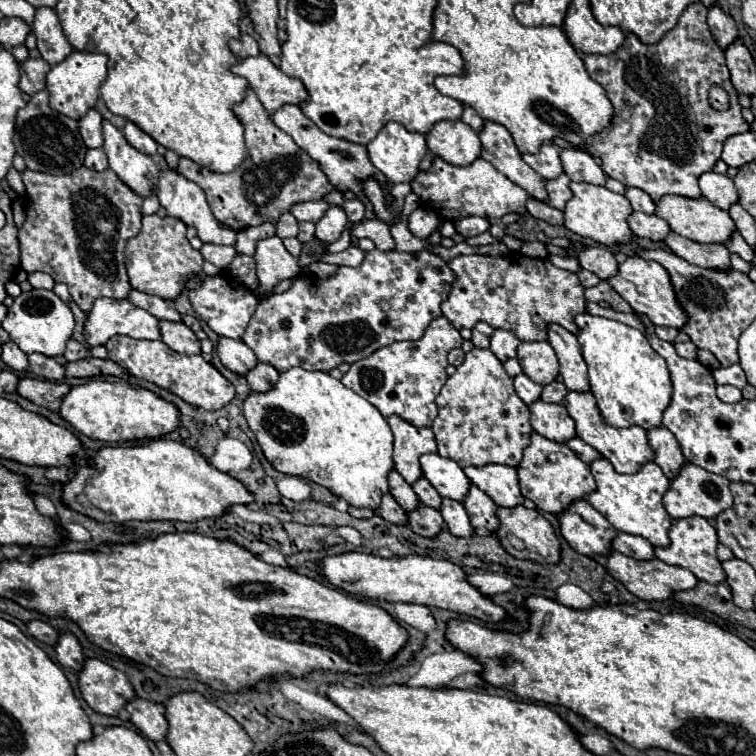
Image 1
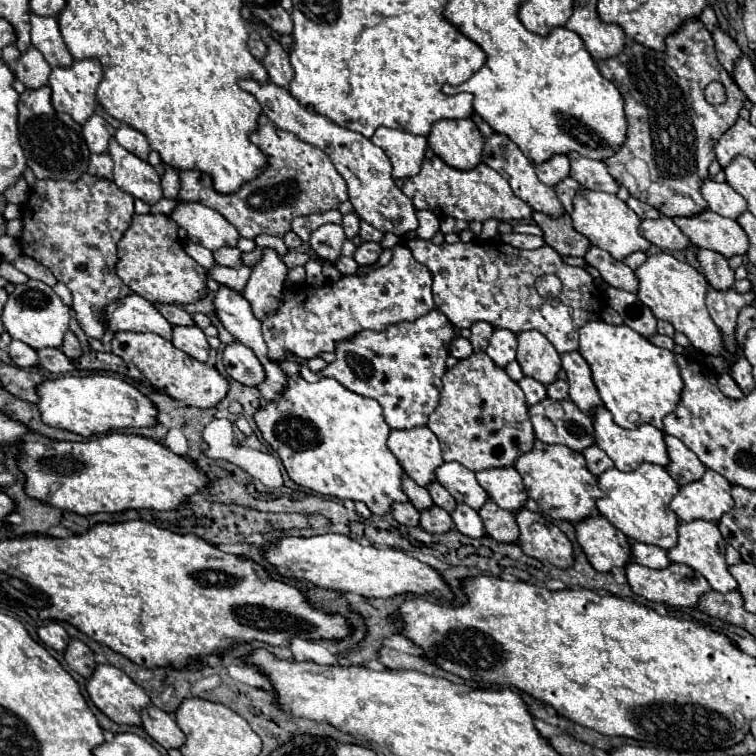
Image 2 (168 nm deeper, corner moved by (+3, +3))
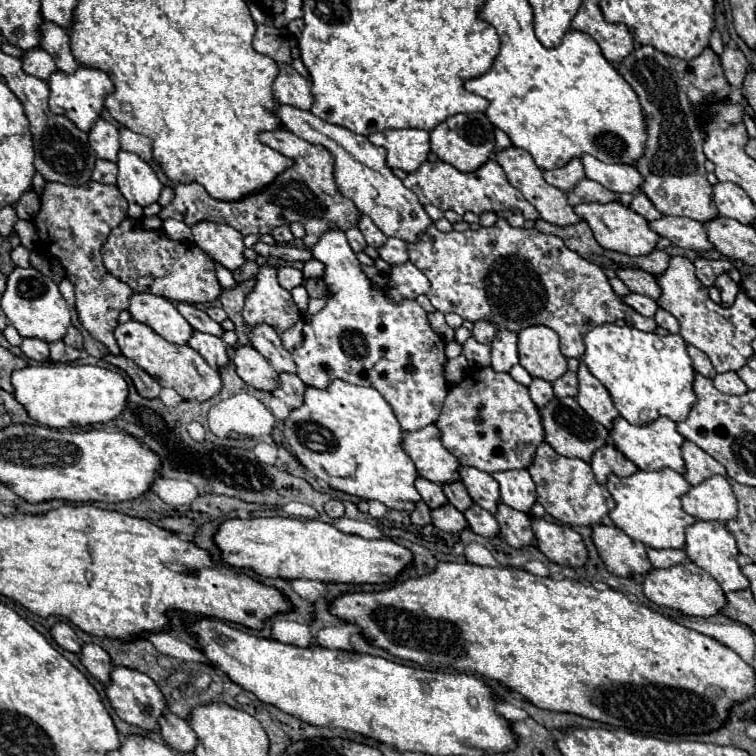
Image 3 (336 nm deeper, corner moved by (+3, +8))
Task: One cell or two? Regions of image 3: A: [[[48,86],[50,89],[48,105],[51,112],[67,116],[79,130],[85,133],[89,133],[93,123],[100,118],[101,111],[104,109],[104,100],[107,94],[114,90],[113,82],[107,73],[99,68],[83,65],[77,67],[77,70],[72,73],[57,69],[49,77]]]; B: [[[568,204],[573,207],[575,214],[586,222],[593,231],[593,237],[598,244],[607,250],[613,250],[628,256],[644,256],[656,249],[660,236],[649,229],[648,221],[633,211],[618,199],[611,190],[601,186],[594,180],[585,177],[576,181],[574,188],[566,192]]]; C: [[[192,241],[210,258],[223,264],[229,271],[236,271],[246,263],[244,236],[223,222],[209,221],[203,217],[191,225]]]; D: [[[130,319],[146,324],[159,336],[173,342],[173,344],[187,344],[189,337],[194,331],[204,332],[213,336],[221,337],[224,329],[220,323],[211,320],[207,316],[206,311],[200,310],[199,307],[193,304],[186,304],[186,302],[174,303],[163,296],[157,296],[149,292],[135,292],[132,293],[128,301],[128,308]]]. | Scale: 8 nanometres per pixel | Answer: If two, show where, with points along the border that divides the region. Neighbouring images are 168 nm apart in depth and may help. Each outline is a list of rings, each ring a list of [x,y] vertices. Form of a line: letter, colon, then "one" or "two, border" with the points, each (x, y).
A: one
B: two, border (617, 199), (604, 202), (582, 201), (573, 207)
C: one
D: two, border (174, 303), (178, 313), (194, 330)

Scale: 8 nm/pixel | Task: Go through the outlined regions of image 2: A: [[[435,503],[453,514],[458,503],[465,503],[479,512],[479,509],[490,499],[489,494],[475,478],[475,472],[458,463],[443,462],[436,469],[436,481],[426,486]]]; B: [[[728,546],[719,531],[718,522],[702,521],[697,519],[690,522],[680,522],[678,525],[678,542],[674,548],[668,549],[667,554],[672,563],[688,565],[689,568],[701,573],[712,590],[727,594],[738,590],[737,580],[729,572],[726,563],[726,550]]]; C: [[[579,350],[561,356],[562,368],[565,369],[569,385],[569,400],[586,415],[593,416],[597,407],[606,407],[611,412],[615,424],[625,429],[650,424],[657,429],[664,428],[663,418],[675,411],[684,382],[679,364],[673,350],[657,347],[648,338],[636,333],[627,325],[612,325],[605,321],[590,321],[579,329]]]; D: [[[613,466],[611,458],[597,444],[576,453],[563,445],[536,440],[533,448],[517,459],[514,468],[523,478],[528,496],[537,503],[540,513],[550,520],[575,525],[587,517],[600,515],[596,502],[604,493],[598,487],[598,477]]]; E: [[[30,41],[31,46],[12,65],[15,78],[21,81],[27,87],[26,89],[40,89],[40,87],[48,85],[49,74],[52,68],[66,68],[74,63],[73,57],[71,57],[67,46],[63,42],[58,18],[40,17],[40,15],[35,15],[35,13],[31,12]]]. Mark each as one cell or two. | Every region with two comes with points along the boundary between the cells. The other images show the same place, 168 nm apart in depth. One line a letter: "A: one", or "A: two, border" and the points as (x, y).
A: two, border (436, 479), (447, 491), (458, 502)
B: one
C: two, border (578, 351), (590, 369), (594, 386), (598, 390), (604, 406)
D: two, border (582, 453), (588, 470), (597, 478)
E: two, border (31, 44), (42, 55), (52, 67)

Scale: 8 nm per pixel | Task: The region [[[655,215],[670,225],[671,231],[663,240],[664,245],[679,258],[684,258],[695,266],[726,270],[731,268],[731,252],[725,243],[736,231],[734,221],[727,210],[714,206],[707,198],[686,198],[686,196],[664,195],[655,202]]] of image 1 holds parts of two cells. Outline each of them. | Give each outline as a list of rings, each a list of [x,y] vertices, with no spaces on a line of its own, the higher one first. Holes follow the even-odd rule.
[[[664,195],[655,202],[655,215],[670,225],[671,231],[700,244],[725,244],[736,231],[734,221],[727,210],[714,206],[707,198],[686,198],[686,196]]]
[[[670,231],[663,242],[669,251],[695,266],[717,270],[731,268],[731,252],[727,250],[725,244],[700,244],[688,240],[688,238],[683,238],[683,236],[675,234],[673,231]]]

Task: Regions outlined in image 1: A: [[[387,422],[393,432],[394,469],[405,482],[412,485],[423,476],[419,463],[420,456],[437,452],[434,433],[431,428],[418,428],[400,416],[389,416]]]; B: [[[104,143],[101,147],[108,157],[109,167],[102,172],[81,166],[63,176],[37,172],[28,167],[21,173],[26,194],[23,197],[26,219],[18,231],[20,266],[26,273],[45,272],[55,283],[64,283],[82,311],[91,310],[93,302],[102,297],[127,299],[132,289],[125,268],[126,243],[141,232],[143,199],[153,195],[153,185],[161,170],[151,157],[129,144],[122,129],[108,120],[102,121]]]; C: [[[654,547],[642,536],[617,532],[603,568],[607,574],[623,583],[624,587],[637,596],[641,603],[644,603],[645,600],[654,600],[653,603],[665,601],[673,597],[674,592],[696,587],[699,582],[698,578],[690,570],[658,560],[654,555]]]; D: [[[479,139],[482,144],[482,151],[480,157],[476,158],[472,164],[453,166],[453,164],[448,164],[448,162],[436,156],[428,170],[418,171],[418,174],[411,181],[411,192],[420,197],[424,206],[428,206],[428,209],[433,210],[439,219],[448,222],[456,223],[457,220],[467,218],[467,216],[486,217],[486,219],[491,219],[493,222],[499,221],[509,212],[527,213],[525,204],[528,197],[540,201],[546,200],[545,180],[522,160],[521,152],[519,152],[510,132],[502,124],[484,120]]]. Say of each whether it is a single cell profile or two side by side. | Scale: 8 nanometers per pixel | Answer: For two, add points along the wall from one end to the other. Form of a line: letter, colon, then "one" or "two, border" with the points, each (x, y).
A: one
B: two, border (109, 166), (123, 182), (143, 198)
C: two, border (612, 549), (636, 559), (654, 558)
D: two, border (480, 157), (489, 161), (501, 173), (519, 185), (529, 196)

